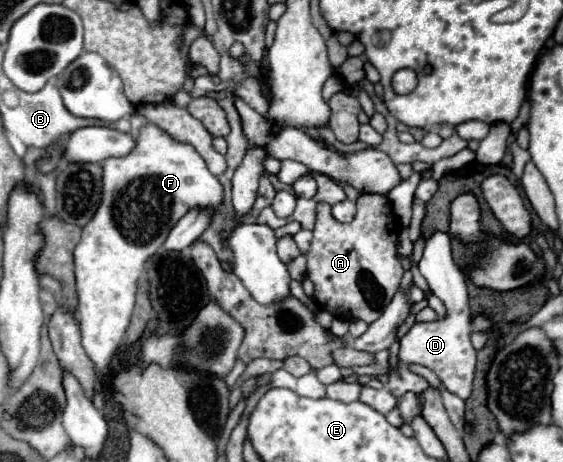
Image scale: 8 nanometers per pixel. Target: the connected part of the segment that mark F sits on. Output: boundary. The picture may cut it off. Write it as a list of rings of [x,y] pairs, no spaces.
[[[159,126],[139,128],[135,148],[121,158],[107,158],[103,168],[103,200],[95,216],[83,226],[81,242],[75,248],[75,276],[79,292],[81,340],[97,370],[95,408],[103,408],[101,376],[109,374],[109,364],[121,346],[123,334],[135,306],[137,282],[145,262],[163,246],[171,228],[191,210],[217,210],[223,204],[223,186],[213,176],[205,160],[191,148],[167,136]]]

